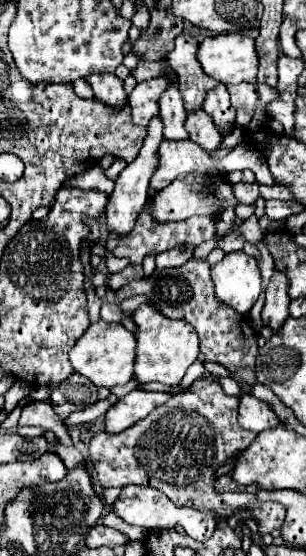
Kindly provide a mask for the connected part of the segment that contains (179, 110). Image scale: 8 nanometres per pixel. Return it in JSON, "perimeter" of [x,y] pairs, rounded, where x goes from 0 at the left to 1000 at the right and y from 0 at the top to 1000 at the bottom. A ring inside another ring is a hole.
{"perimeter":[[[559,142],[552,160],[526,174],[526,203],[520,203],[520,210],[533,218],[533,246],[539,250],[572,250],[572,254],[618,250],[618,239],[605,236],[611,200],[598,192],[592,167],[585,167],[578,149],[565,142]]]}

